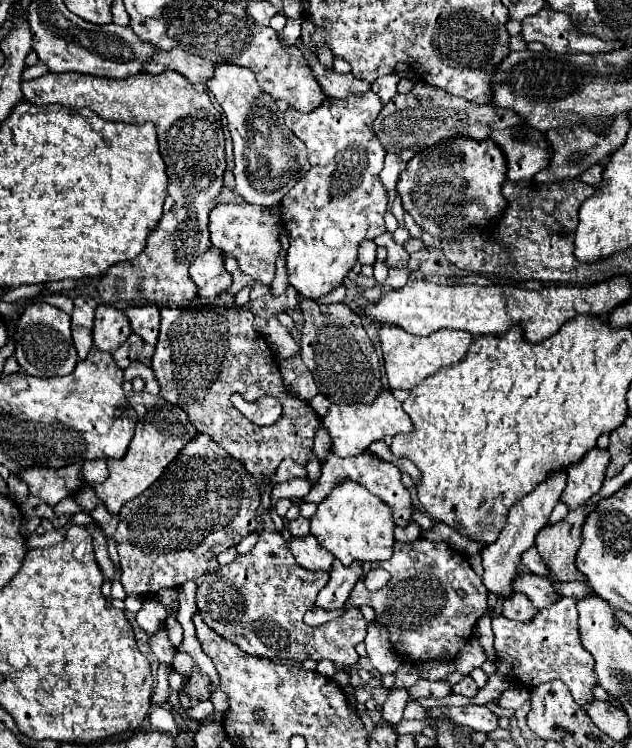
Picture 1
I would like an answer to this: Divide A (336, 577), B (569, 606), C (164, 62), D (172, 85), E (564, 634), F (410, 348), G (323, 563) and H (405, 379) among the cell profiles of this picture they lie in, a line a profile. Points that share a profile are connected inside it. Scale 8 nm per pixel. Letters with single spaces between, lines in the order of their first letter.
A
B E
C
D
F H
G

